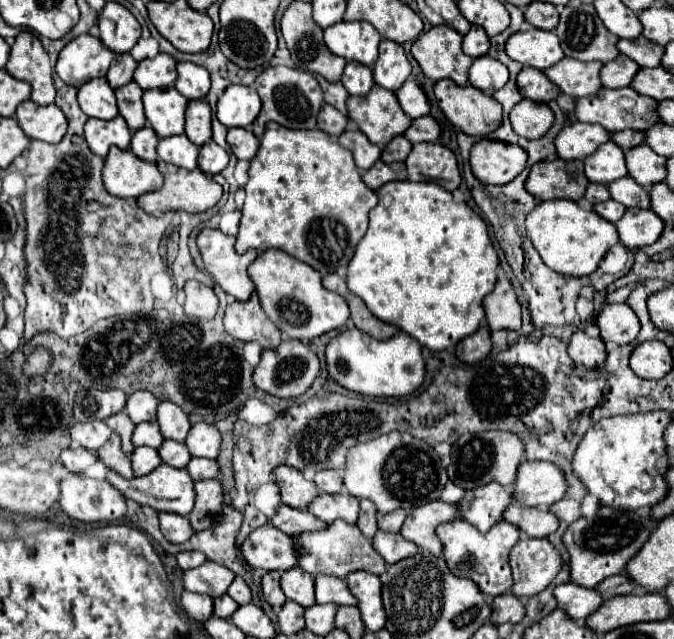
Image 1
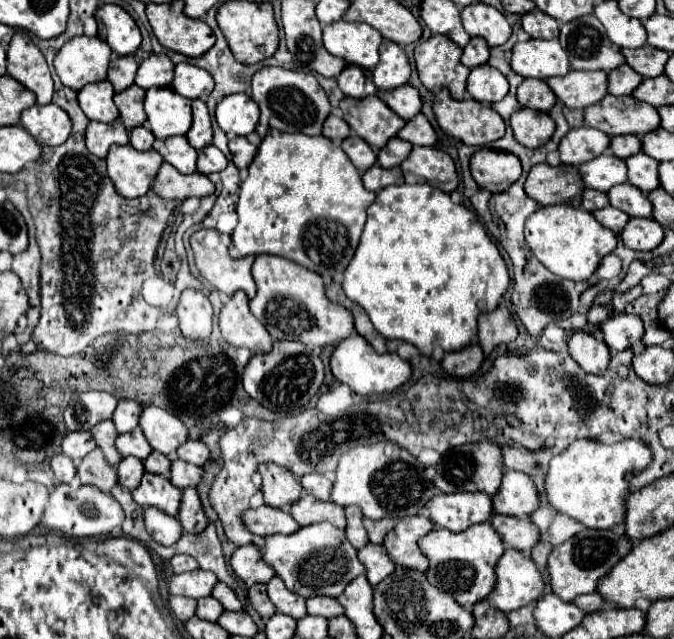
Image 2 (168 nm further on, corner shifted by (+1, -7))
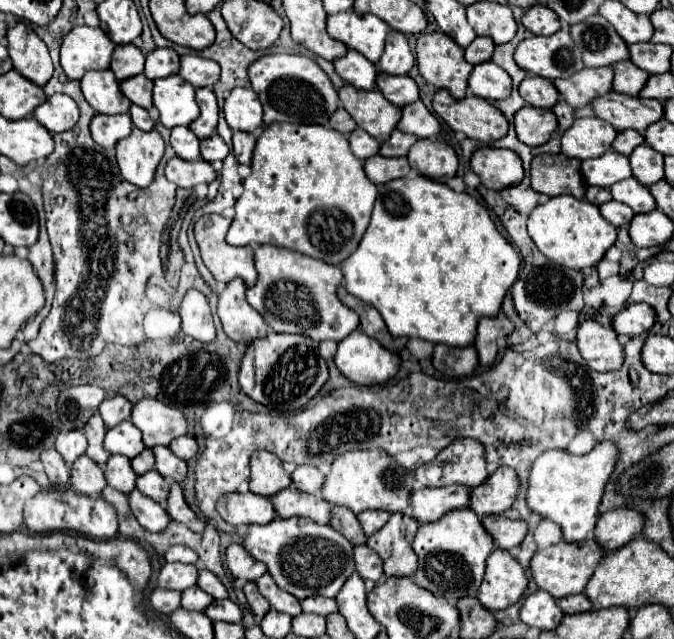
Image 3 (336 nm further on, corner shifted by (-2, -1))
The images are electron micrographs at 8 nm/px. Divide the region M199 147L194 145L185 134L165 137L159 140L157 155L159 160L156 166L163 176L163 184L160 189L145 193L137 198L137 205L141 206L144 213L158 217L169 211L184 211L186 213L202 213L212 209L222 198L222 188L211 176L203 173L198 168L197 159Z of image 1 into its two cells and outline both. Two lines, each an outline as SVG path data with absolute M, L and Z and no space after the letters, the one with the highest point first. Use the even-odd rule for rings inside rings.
M185 134L165 137L159 140L157 155L159 160L176 167L194 170L198 168L199 147L194 145Z
M161 160L156 162L156 166L163 176L162 187L137 198L137 205L141 206L146 214L158 217L169 211L184 211L190 214L202 213L202 211L212 209L223 196L223 186L220 186L211 176L206 175L199 168L194 170L179 168Z

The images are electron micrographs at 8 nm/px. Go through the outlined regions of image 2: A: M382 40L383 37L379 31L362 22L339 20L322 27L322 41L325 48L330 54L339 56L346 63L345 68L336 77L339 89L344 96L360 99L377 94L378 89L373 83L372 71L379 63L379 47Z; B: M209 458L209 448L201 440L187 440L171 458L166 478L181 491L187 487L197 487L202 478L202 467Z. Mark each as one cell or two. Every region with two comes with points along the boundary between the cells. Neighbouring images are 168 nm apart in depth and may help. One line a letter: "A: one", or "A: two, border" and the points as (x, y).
A: two, border (346, 65), (353, 63), (372, 70)
B: two, border (174, 456), (188, 461), (201, 467)

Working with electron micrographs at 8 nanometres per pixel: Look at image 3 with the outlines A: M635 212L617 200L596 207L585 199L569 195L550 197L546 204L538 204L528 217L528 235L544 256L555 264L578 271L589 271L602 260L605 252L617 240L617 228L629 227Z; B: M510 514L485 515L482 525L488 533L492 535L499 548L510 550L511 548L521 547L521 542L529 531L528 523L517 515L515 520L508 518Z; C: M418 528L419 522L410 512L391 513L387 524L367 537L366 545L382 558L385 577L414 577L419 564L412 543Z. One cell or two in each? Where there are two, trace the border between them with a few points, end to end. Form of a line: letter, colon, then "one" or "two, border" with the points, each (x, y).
A: two, border (599, 207), (601, 215), (616, 228)
B: one
C: one

